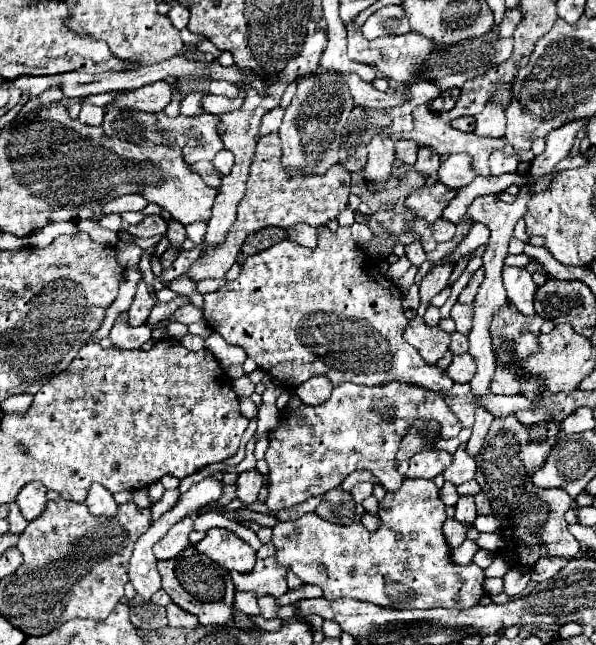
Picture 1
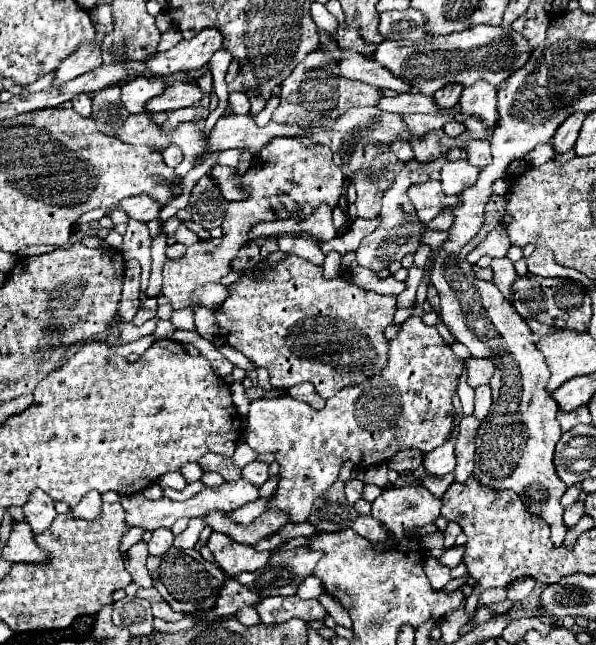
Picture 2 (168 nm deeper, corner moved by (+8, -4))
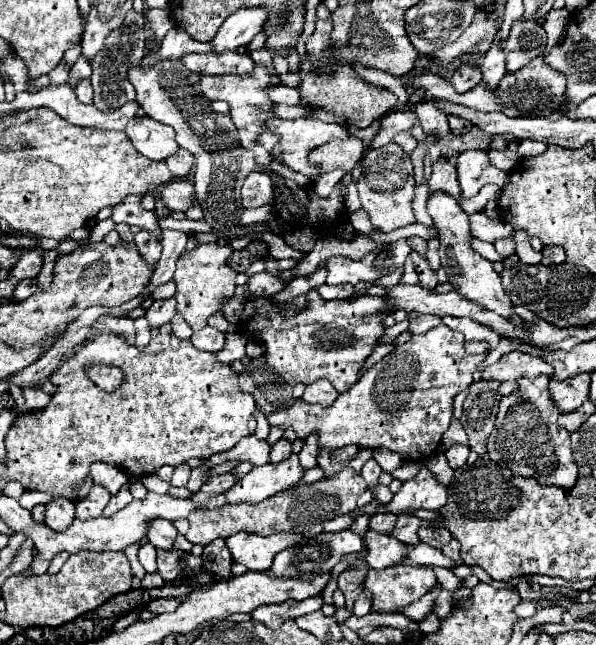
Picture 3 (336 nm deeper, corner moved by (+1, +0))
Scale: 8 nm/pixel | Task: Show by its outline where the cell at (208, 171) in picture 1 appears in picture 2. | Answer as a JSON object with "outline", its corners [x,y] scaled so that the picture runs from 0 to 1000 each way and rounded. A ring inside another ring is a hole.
{"outline":[[[357,256],[354,259],[354,278],[367,290],[374,309],[394,312],[398,305],[404,305],[404,274],[398,274],[398,268],[391,268],[388,259]]]}

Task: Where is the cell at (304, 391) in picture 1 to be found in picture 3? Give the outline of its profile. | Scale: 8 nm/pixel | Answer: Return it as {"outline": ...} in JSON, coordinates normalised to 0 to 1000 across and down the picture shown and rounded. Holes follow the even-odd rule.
{"outline":[[[534,588],[520,597],[513,597],[513,606],[507,612],[507,619],[513,625],[534,625],[540,631],[554,631],[564,622],[564,616],[567,616],[567,606],[544,588]]]}

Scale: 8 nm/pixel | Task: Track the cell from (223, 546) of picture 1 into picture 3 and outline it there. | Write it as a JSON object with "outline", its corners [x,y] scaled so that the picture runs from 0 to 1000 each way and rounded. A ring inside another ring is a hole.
{"outline":[[[396,826],[379,836],[379,845],[396,873],[413,876],[419,885],[450,885],[463,857],[500,845],[507,829],[500,826],[466,826],[453,833],[426,826]]]}

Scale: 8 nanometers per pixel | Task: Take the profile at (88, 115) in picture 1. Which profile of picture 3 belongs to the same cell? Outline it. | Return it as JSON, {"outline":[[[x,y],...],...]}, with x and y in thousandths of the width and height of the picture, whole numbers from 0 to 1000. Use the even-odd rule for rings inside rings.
{"outline":[[[134,122],[128,129],[128,147],[131,147],[131,157],[138,160],[154,160],[154,132],[151,132],[151,122]]]}

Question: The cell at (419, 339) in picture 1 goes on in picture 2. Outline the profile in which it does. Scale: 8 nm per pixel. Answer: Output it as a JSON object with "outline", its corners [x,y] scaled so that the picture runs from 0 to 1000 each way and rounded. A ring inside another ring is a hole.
{"outline":[[[686,491],[663,526],[656,529],[653,544],[653,566],[643,572],[639,581],[622,584],[619,591],[579,600],[562,616],[549,619],[549,628],[539,637],[498,622],[485,612],[465,619],[428,619],[418,628],[414,640],[414,690],[438,702],[458,702],[461,715],[468,718],[468,749],[448,777],[448,789],[475,792],[485,808],[508,811],[515,808],[525,777],[545,767],[545,761],[562,749],[569,727],[579,715],[589,715],[596,724],[619,724],[633,718],[646,718],[666,699],[683,693],[700,693],[727,699],[730,693],[743,690],[760,662],[760,628],[757,612],[767,603],[767,584],[777,575],[777,560],[760,550],[760,544],[740,526],[733,507],[716,507],[706,491]]]}

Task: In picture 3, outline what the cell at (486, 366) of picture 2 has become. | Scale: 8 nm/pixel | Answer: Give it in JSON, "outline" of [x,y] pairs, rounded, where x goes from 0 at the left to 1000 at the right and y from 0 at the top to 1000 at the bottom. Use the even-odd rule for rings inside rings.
{"outline":[[[859,544],[852,550],[846,550],[836,563],[822,566],[819,572],[809,575],[809,588],[829,588],[829,591],[862,591],[872,584],[903,584],[903,581],[916,581],[916,584],[930,584],[930,572],[923,563],[913,560],[913,553],[899,553],[899,550],[886,550],[886,547],[872,547],[872,544]]]}

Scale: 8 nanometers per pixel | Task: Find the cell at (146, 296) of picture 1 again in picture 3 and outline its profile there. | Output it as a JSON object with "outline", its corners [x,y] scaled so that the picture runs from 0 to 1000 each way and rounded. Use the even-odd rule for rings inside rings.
{"outline":[[[268,464],[258,467],[255,476],[245,482],[245,495],[255,507],[272,507],[275,501],[285,501],[295,485],[295,467],[292,464]]]}

